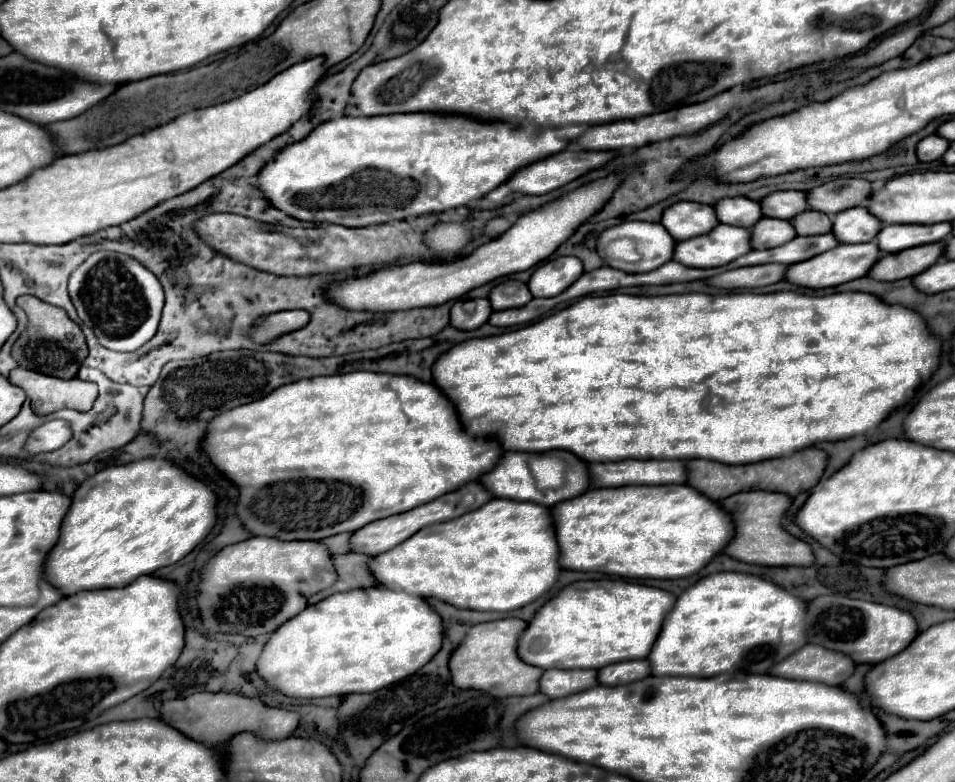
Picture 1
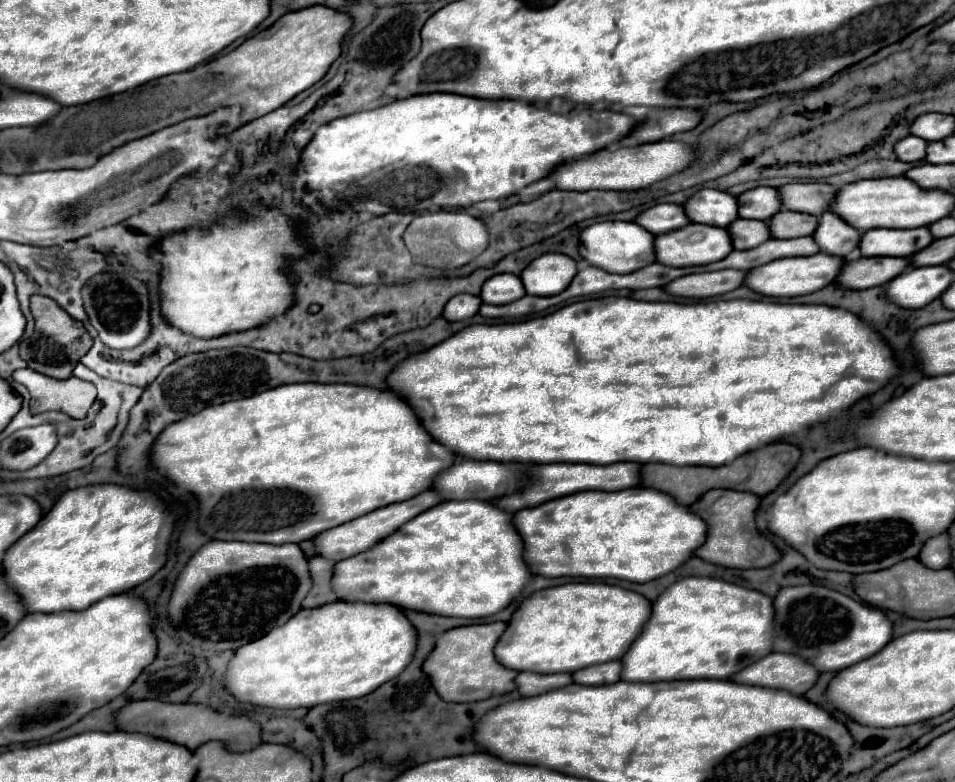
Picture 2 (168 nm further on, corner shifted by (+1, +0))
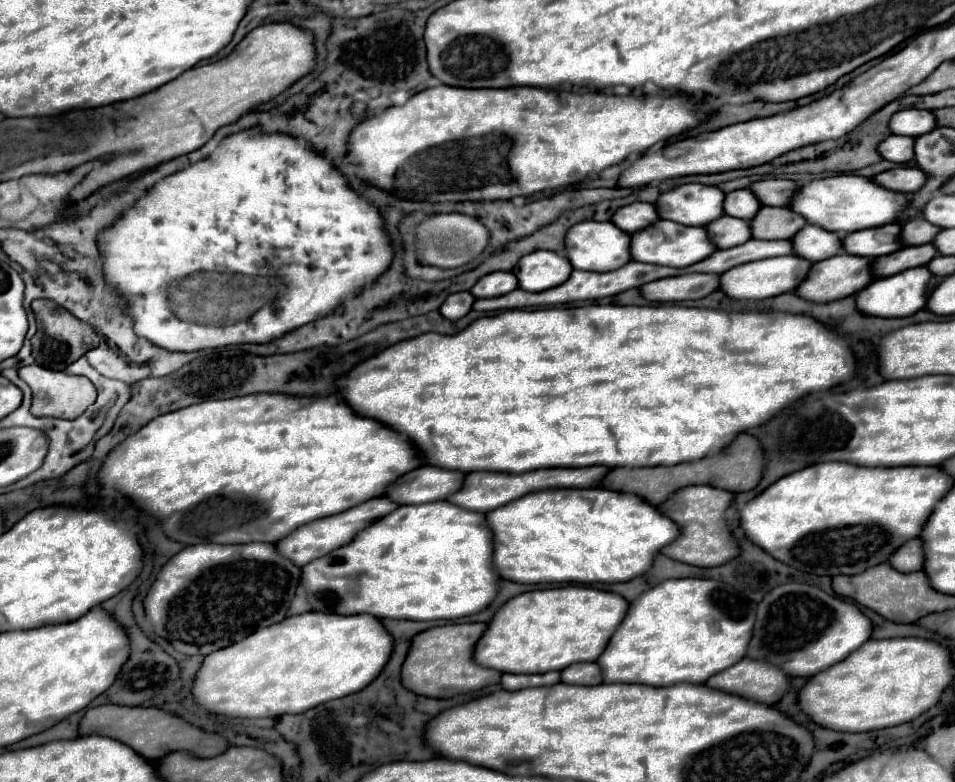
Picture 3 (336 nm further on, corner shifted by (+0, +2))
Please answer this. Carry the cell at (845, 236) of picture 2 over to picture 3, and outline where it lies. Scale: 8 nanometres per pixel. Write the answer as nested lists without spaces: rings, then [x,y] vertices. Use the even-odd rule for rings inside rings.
[[[807,225],[795,239],[795,255],[803,255],[803,259],[815,263],[819,259],[829,259],[831,255],[837,255],[841,251],[841,237],[837,233],[829,233],[821,227]]]

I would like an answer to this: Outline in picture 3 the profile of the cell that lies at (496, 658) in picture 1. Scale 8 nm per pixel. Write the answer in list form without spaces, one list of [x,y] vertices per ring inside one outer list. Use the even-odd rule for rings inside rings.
[[[453,623],[431,627],[411,639],[411,647],[401,665],[401,685],[425,697],[453,697],[459,693],[475,691],[491,683],[499,683],[501,673],[495,669],[479,667],[473,661],[473,645],[479,641],[487,625],[483,623]]]

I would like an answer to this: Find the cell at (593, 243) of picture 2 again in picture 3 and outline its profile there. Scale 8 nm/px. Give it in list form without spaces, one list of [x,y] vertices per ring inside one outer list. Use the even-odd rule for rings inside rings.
[[[583,221],[571,227],[565,235],[565,257],[573,265],[573,269],[583,271],[615,271],[617,267],[623,267],[631,261],[629,253],[631,237],[617,229],[611,221],[599,223],[599,221]]]

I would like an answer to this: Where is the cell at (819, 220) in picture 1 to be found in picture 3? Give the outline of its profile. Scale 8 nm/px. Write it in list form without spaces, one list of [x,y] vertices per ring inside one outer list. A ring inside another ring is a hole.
[[[761,207],[749,221],[753,239],[791,239],[807,221],[785,207]]]

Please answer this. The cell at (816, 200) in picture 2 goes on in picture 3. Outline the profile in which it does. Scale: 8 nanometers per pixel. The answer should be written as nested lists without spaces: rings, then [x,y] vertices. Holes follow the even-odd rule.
[[[765,179],[765,181],[751,183],[749,189],[755,193],[761,205],[787,207],[789,199],[799,189],[799,185],[793,181],[785,181],[785,179]]]

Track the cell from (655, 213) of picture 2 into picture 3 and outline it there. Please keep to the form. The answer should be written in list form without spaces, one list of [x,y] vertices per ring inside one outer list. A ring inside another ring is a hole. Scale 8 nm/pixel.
[[[631,203],[631,205],[619,207],[613,213],[611,223],[615,223],[619,229],[623,229],[627,233],[633,233],[633,231],[639,231],[639,229],[655,223],[657,219],[659,219],[657,211],[651,203]]]

